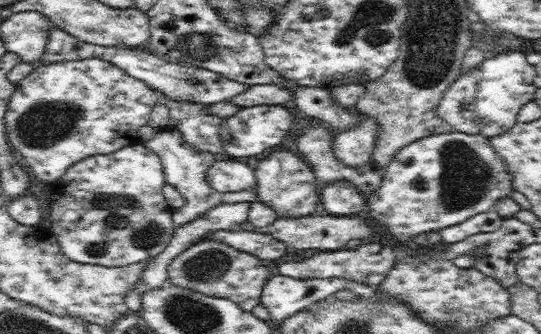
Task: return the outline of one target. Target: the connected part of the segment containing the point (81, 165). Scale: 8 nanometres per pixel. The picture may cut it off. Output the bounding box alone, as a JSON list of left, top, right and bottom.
[49,142,175,267]

